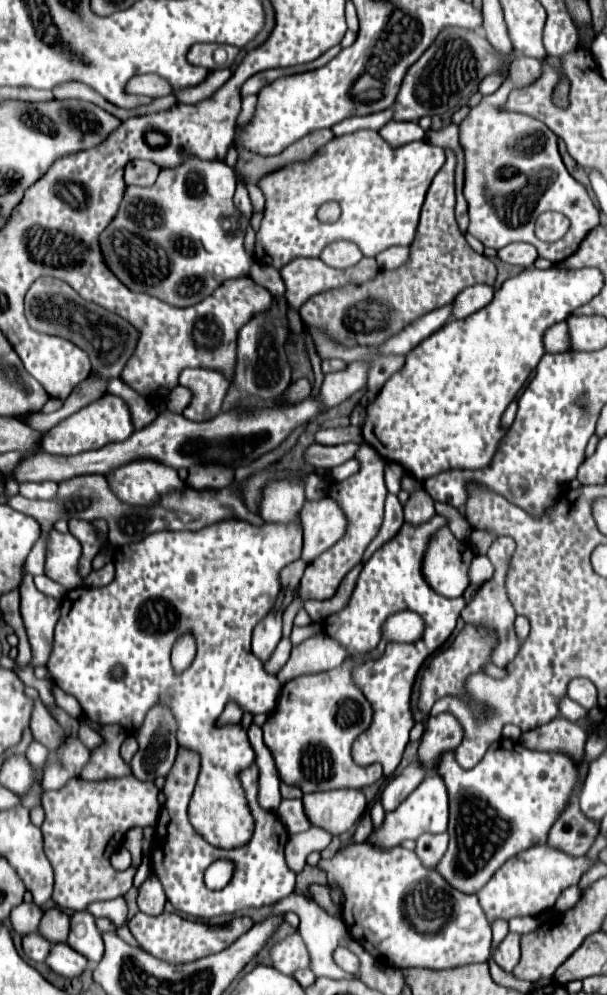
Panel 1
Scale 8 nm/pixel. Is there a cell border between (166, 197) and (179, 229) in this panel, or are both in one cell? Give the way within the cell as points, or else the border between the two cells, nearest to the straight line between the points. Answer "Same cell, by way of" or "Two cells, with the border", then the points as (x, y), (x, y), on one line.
Same cell, by way of (175, 212)

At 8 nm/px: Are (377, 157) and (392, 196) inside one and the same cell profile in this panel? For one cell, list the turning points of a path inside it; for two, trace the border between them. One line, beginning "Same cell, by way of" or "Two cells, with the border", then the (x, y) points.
Same cell, by way of (390, 171)

